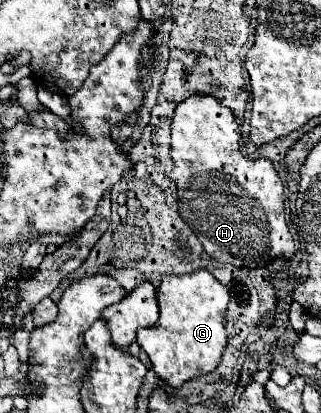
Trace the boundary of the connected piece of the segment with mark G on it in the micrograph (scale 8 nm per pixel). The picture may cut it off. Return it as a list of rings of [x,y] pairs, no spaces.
[[[206,269],[188,273],[188,275],[164,275],[158,287],[158,305],[160,305],[160,319],[156,325],[138,331],[138,345],[146,351],[148,359],[152,361],[154,373],[168,383],[170,387],[180,387],[182,383],[208,375],[218,367],[220,355],[226,347],[226,327],[224,315],[228,309],[228,289]]]

